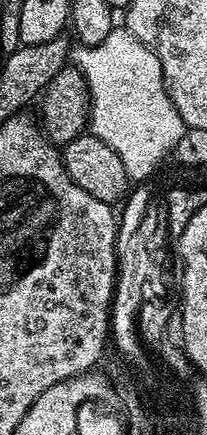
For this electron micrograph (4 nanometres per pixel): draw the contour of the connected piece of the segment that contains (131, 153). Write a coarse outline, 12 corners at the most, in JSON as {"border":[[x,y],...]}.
{"border":[[127,27],[87,49],[90,132],[144,182],[186,130]]}

